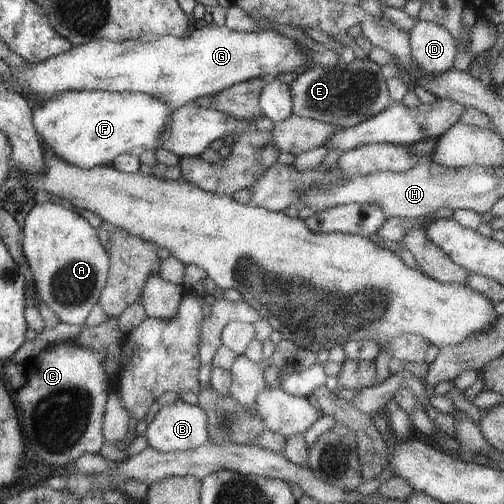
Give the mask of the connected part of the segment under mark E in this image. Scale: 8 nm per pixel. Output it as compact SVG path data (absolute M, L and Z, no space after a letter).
M370 58L356 59L351 66L337 64L334 68L311 66L290 84L292 92L292 113L334 127L354 127L370 120L394 106L390 98L387 79L380 72L380 64Z

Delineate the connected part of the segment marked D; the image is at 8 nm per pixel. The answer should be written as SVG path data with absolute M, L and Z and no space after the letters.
M429 21L416 22L410 30L409 45L414 68L422 76L442 76L452 70L459 53L449 30Z

